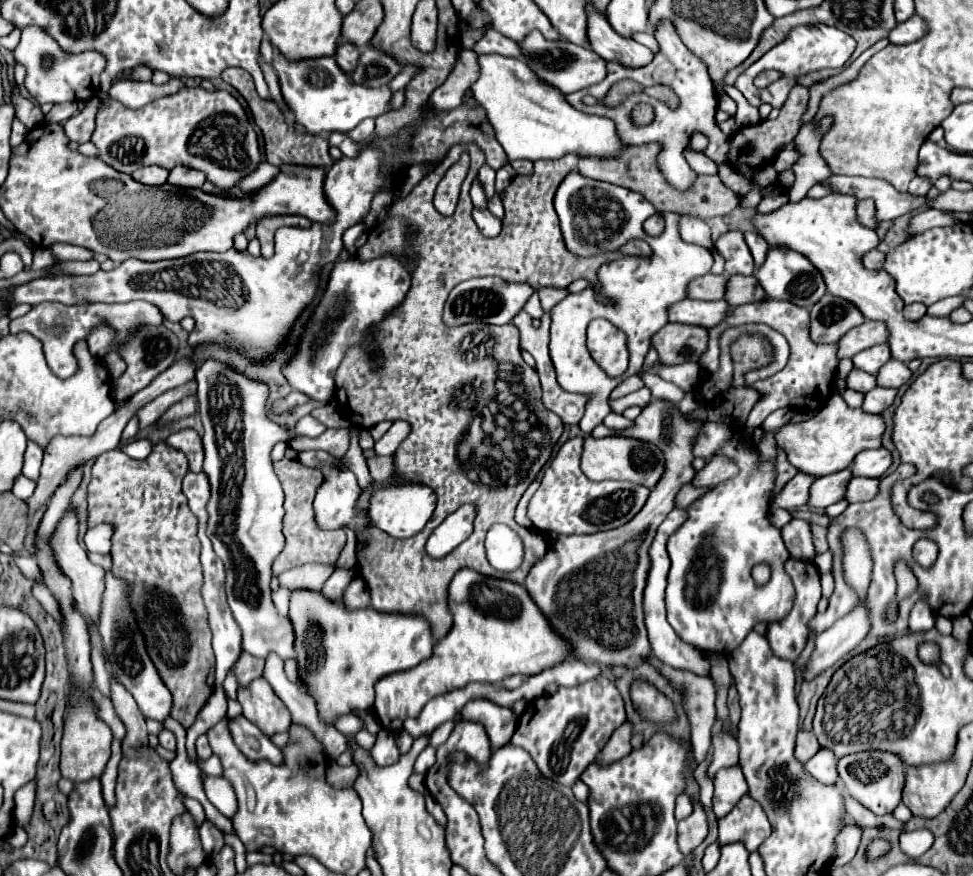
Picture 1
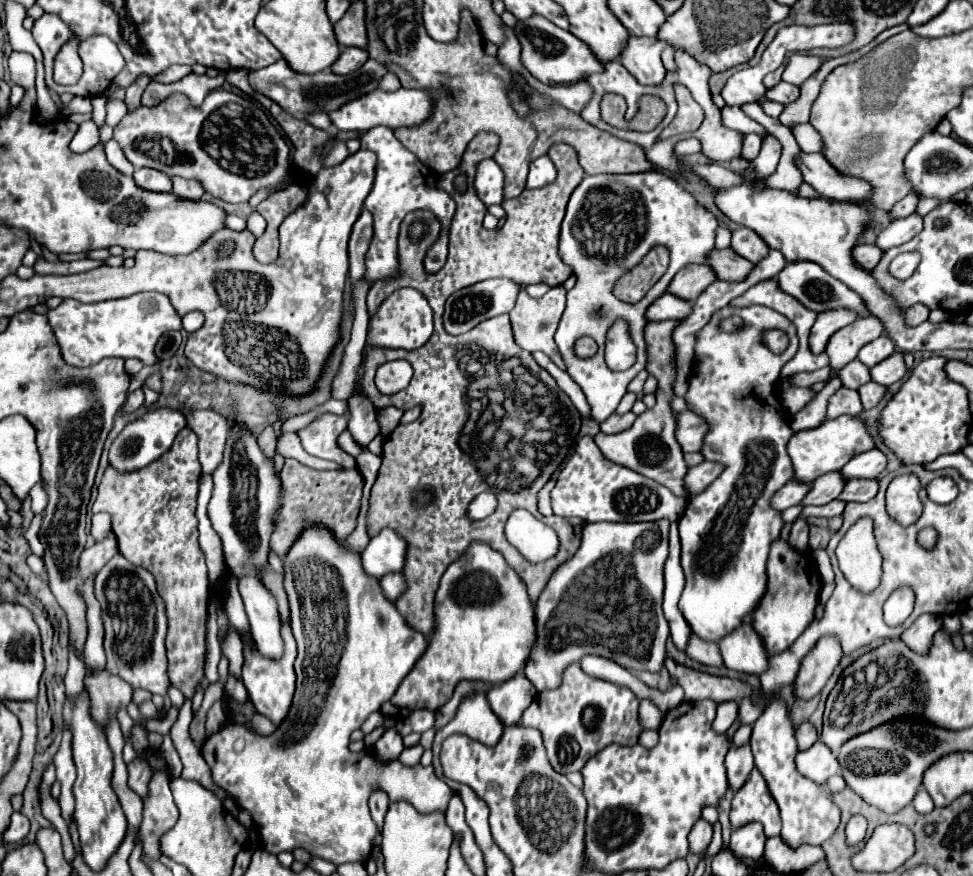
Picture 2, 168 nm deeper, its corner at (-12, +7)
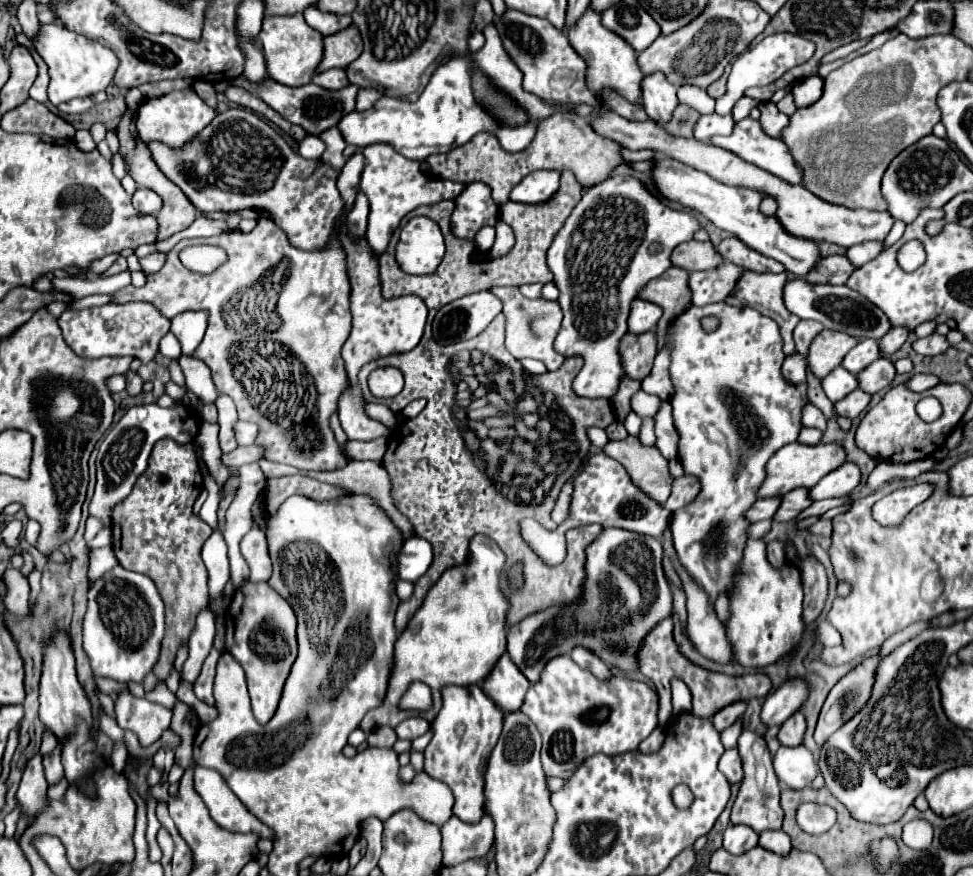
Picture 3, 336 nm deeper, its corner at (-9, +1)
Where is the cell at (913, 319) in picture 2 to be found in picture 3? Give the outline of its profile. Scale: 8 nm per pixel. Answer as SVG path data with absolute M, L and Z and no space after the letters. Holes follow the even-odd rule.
M895 326L893 330L889 330L879 340L881 354L893 354L893 352L897 352L903 346L903 342L907 340L907 336L909 336L909 328L905 328L905 326Z

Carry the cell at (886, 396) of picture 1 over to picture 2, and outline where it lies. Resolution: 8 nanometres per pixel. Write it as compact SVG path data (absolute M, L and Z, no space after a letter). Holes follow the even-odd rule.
M868 382L868 384L864 384L864 386L858 390L864 410L874 408L874 406L882 400L884 392L886 392L886 388L884 388L884 386L880 386L880 384L876 384L876 382Z

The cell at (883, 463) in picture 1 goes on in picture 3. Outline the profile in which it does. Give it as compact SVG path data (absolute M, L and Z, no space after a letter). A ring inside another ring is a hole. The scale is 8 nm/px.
M845 462L845 466L829 472L825 478L821 478L821 482L817 482L817 486L811 488L811 498L825 500L847 496L859 482L861 482L861 468L853 462Z

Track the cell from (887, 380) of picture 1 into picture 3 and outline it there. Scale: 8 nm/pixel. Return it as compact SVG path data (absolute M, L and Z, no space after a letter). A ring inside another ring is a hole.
M879 358L877 362L869 364L865 370L857 374L859 388L865 390L867 394L875 394L883 388L887 388L895 378L895 366L887 358Z

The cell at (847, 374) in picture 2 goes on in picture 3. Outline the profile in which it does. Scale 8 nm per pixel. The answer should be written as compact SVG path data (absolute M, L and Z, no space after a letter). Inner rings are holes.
M837 366L833 372L829 372L823 380L823 390L831 402L839 402L845 398L845 394L851 394L857 388L857 378L847 372L843 366Z

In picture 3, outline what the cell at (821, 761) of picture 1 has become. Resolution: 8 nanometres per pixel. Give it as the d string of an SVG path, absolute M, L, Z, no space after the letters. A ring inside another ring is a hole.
M781 746L773 756L773 768L779 782L793 790L803 790L811 786L811 782L819 774L817 760L813 752L807 750L805 746L797 746L797 748Z

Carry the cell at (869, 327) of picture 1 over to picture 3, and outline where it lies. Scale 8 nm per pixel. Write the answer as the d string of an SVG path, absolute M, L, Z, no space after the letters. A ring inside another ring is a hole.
M823 330L809 348L809 366L817 378L825 378L833 368L841 366L845 354L857 346L859 340L845 334L845 332L833 332Z

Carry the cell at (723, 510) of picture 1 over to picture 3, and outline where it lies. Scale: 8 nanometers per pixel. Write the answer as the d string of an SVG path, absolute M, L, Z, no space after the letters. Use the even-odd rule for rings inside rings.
M719 302L719 304L709 304L709 306L703 306L703 308L697 308L697 306L691 306L689 310L685 310L685 314L677 316L675 322L673 322L673 336L671 336L671 344L673 344L673 352L671 352L671 380L673 380L673 386L675 386L675 392L673 392L673 398L669 400L671 406L673 406L673 418L675 418L675 426L677 426L677 432L681 436L681 442L679 442L679 460L685 468L685 474L695 474L699 480L701 480L701 492L699 496L685 508L681 510L675 510L673 512L673 520L671 520L671 534L673 534L673 548L677 550L677 556L679 556L679 564L685 568L685 572L705 590L707 598L709 598L709 604L713 606L713 602L717 600L719 594L729 594L731 588L733 588L733 580L737 578L739 574L739 568L741 568L741 556L743 556L743 550L745 550L745 544L749 540L747 536L747 530L751 526L751 522L745 518L745 512L757 502L757 492L761 488L761 484L765 482L765 476L767 476L767 462L769 458L779 450L783 448L785 444L791 444L797 440L797 434L801 430L801 408L803 404L807 404L807 384L801 384L801 386L793 386L789 384L787 380L783 380L781 376L781 364L785 360L785 354L783 354L783 338L781 338L781 332L779 332L779 326L775 320L759 314L757 310L753 308L733 308L725 302ZM703 316L717 316L721 320L719 328L715 332L705 332L701 328L701 318Z

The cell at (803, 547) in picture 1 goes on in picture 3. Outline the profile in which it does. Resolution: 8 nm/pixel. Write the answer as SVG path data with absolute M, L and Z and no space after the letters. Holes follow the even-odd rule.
M773 540L767 544L767 558L771 562L771 566L781 568L785 564L785 544L779 540Z

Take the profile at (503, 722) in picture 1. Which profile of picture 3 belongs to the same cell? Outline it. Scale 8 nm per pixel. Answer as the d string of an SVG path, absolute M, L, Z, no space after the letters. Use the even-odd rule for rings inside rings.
M505 654L497 662L493 674L489 674L489 678L483 682L483 690L485 694L489 694L489 698L493 698L493 702L503 710L503 714L511 714L521 708L529 690L529 680Z

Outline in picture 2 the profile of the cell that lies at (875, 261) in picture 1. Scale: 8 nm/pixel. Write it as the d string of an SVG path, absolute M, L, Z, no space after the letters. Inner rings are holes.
M860 244L856 250L852 250L852 258L866 272L870 272L878 264L878 260L882 258L882 250L878 246L874 246L874 244Z

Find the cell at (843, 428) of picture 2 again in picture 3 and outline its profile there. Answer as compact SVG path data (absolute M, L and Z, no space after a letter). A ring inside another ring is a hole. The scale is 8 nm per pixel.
M791 442L787 446L783 446L771 460L769 460L769 474L765 478L765 486L761 486L761 494L759 498L767 498L767 496L783 496L795 488L813 488L823 476L827 476L829 472L837 470L839 466L845 464L847 452L843 446L831 442L831 444L815 444L815 446L807 446L807 444L799 444L799 442Z

